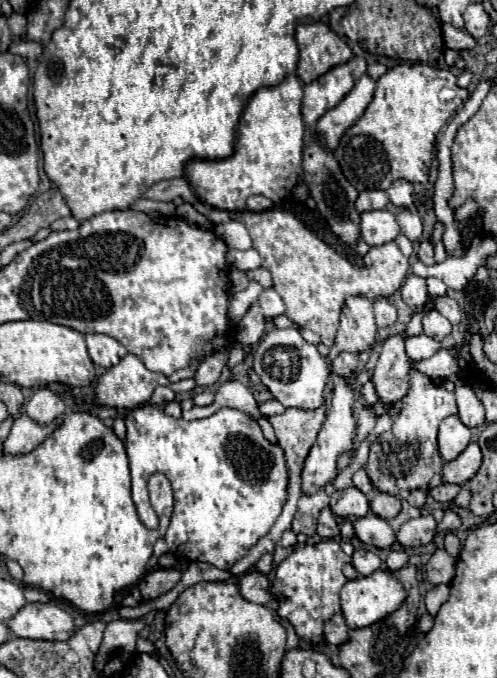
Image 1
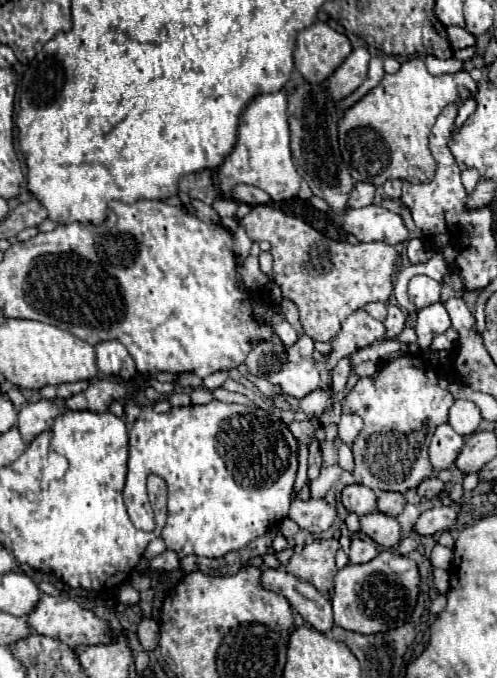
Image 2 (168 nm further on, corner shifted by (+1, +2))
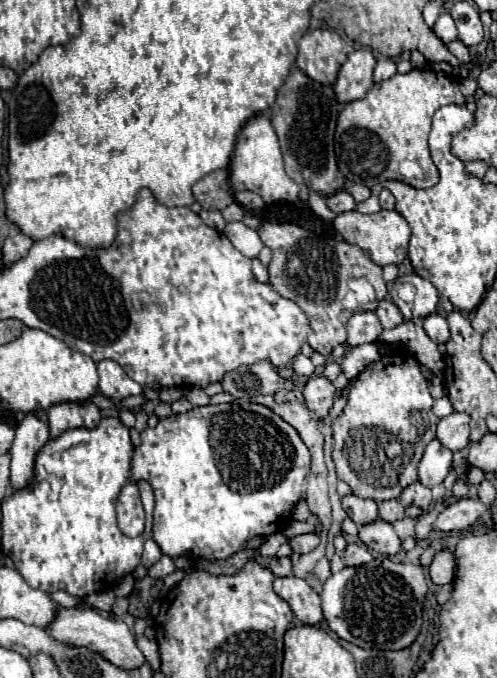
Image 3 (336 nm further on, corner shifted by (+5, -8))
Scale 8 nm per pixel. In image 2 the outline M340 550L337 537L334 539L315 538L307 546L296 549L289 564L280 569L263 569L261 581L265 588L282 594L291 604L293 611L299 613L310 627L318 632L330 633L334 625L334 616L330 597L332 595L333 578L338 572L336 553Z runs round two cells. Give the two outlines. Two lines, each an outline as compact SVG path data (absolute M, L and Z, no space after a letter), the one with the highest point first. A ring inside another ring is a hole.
M337 537L334 539L315 538L307 546L296 549L289 564L287 572L295 577L310 582L321 594L328 597L332 595L333 578L338 572L336 566L336 553L340 550Z
M286 567L263 569L261 581L268 590L282 594L293 611L299 613L310 627L318 632L330 633L334 625L330 597L321 594L310 582L287 572Z

